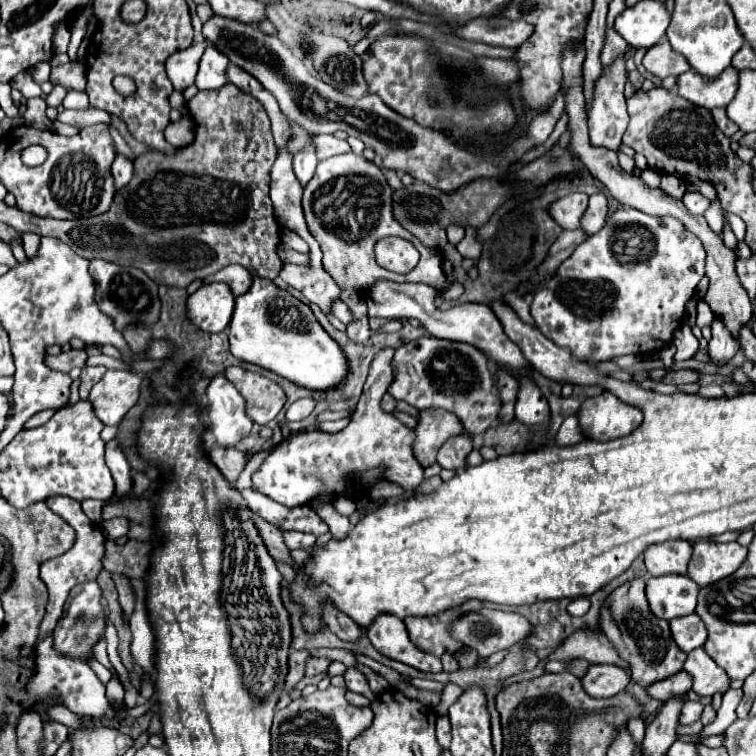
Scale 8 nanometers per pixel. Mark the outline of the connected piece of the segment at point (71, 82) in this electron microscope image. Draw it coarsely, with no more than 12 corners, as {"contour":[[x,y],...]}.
{"contour":[[79,62],[51,68],[49,82],[67,90],[85,90]]}

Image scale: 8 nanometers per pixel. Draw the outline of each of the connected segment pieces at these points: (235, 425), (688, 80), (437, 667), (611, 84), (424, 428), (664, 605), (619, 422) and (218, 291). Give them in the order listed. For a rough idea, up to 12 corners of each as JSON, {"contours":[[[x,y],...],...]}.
{"contours":[[[221,374],[207,398],[219,446],[251,434],[243,398]],[[695,70],[677,76],[677,94],[695,106],[727,106],[737,92],[737,70],[719,78]],[[379,614],[371,644],[387,658],[421,672],[441,672],[441,660],[413,646],[405,624]],[[625,56],[595,80],[593,146],[619,150],[627,128]],[[441,408],[419,410],[413,454],[427,468],[439,446],[465,434]],[[689,576],[647,578],[657,618],[695,612],[699,586]],[[605,390],[577,418],[587,438],[633,432],[643,412]],[[225,282],[203,284],[187,300],[189,318],[223,332],[235,312]]]}

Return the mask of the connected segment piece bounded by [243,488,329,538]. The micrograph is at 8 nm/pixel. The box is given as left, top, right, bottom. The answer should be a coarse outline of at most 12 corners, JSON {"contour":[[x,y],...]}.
{"contour":[[243,490],[247,506],[277,526],[313,536],[329,532],[309,506],[279,502]]}

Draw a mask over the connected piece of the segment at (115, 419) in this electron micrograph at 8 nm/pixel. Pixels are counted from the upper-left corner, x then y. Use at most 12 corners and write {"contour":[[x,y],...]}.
{"contour":[[107,370],[89,402],[103,424],[117,426],[139,398],[141,378]]}

